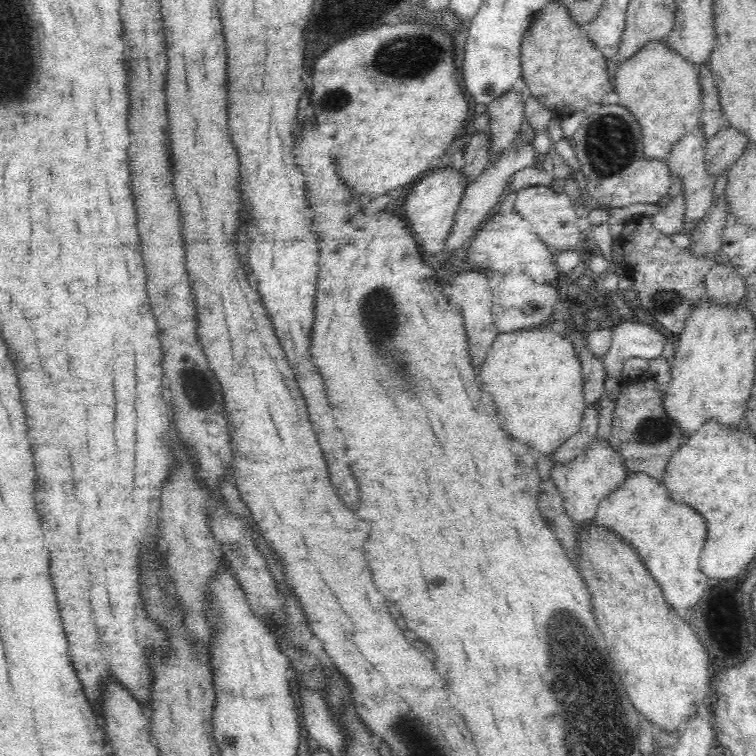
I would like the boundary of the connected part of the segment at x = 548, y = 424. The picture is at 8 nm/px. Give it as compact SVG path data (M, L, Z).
M544 322L540 327L537 330L529 328L500 333L480 372L480 386L492 394L494 402L498 404L498 412L506 420L506 432L526 441L535 455L552 454L564 441L576 434L587 406L583 396L581 363L572 340L557 325L550 327Z

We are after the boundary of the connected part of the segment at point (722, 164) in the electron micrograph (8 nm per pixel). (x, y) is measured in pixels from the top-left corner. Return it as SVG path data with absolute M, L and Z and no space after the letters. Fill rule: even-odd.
M724 125L707 140L706 170L718 178L724 171L728 171L734 161L748 146L748 137L733 128L732 125Z

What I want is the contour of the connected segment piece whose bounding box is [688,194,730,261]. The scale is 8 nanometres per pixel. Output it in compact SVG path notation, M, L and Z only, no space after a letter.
M724 194L710 205L709 211L697 221L698 225L688 234L691 242L688 249L694 251L696 257L714 257L720 260L721 238L723 228L730 217L728 203Z

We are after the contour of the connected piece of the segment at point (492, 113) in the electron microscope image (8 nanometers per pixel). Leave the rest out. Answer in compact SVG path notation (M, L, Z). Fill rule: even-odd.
M513 88L487 104L490 125L488 162L493 161L505 148L515 142L514 138L520 131L520 124L525 120L524 104L522 94Z

